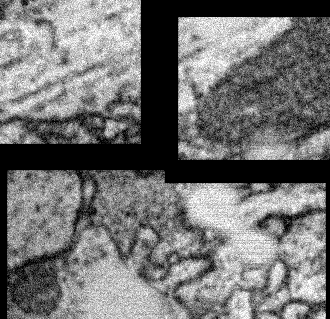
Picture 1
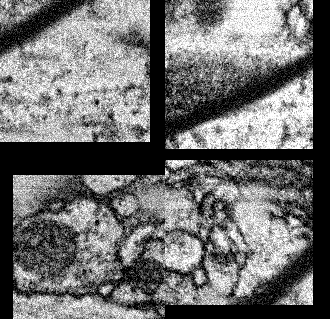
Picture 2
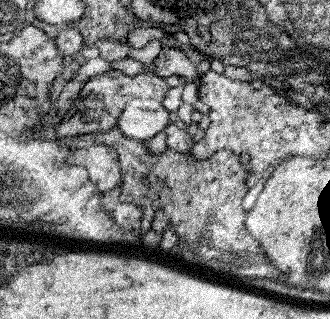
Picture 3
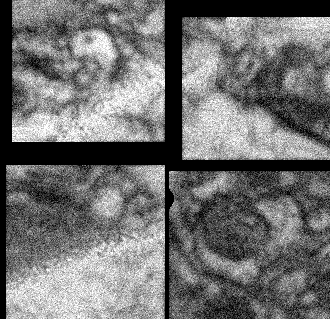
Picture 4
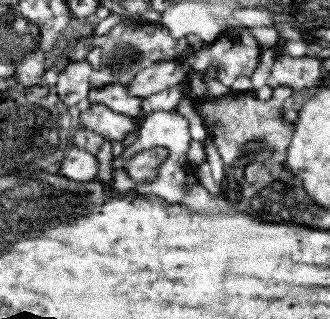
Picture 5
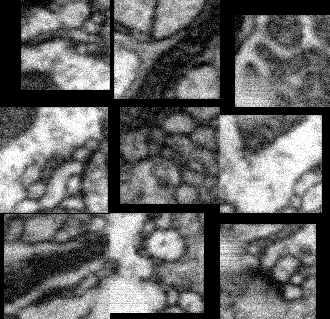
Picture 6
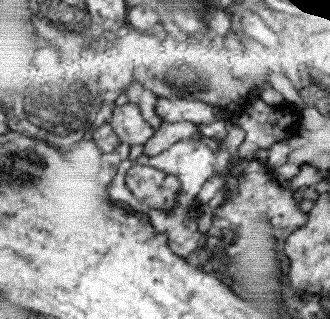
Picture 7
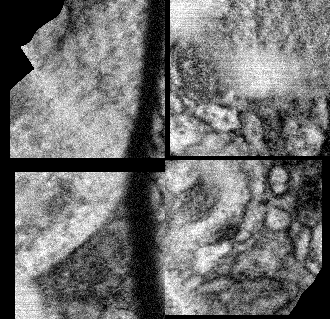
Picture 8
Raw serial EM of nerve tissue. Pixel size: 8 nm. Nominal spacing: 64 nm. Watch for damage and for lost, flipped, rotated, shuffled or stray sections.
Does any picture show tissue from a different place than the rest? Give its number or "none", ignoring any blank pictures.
6

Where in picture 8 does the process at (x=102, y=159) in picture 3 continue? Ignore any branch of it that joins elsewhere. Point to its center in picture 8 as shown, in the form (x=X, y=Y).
(x=179, y=131)

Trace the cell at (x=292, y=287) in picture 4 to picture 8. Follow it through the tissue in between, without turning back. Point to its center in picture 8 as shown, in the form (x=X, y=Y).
(x=224, y=120)

